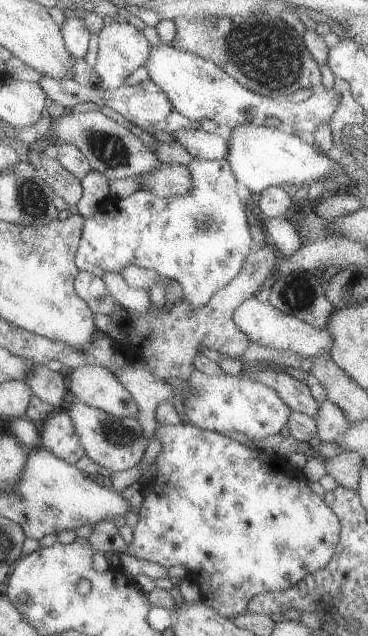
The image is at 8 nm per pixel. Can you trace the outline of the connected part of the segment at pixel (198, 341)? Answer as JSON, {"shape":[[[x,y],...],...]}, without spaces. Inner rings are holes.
{"shape":[[[272,245],[249,253],[246,261],[242,262],[241,270],[211,295],[203,306],[190,305],[182,297],[168,308],[165,306],[156,308],[150,302],[150,307],[135,318],[131,318],[127,309],[122,306],[110,312],[111,323],[120,326],[124,333],[121,344],[115,341],[119,351],[130,361],[141,358],[146,370],[161,380],[175,377],[186,381],[189,373],[194,370],[192,359],[199,349],[207,348],[220,355],[239,360],[250,341],[237,325],[234,325],[233,311],[250,295],[256,295],[254,293],[258,291],[258,285],[266,283],[264,279],[276,270],[277,256],[279,253]]]}

